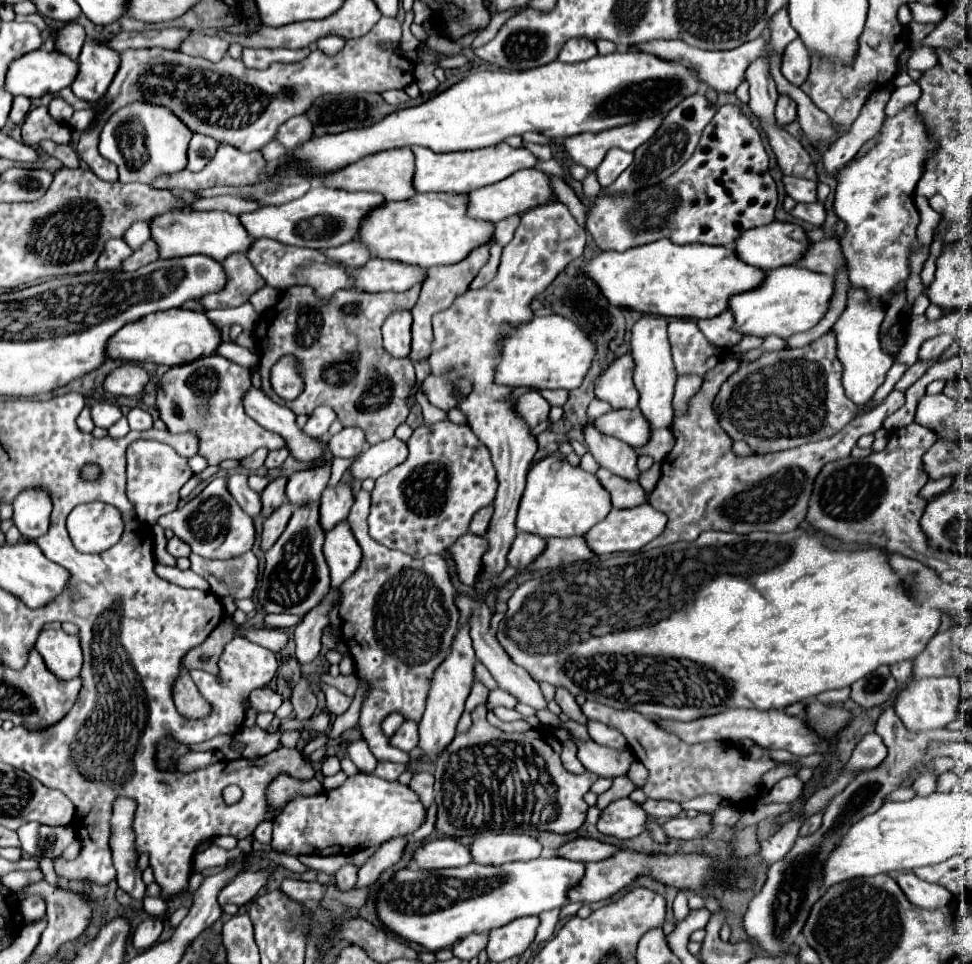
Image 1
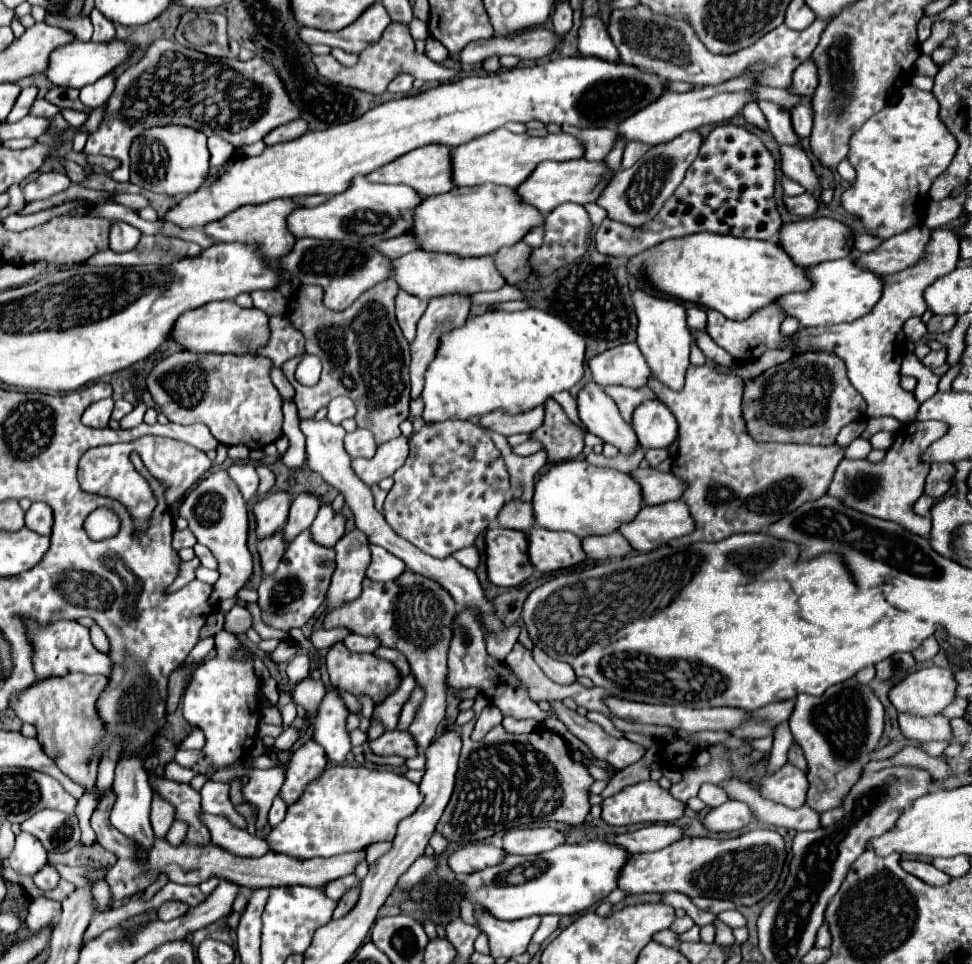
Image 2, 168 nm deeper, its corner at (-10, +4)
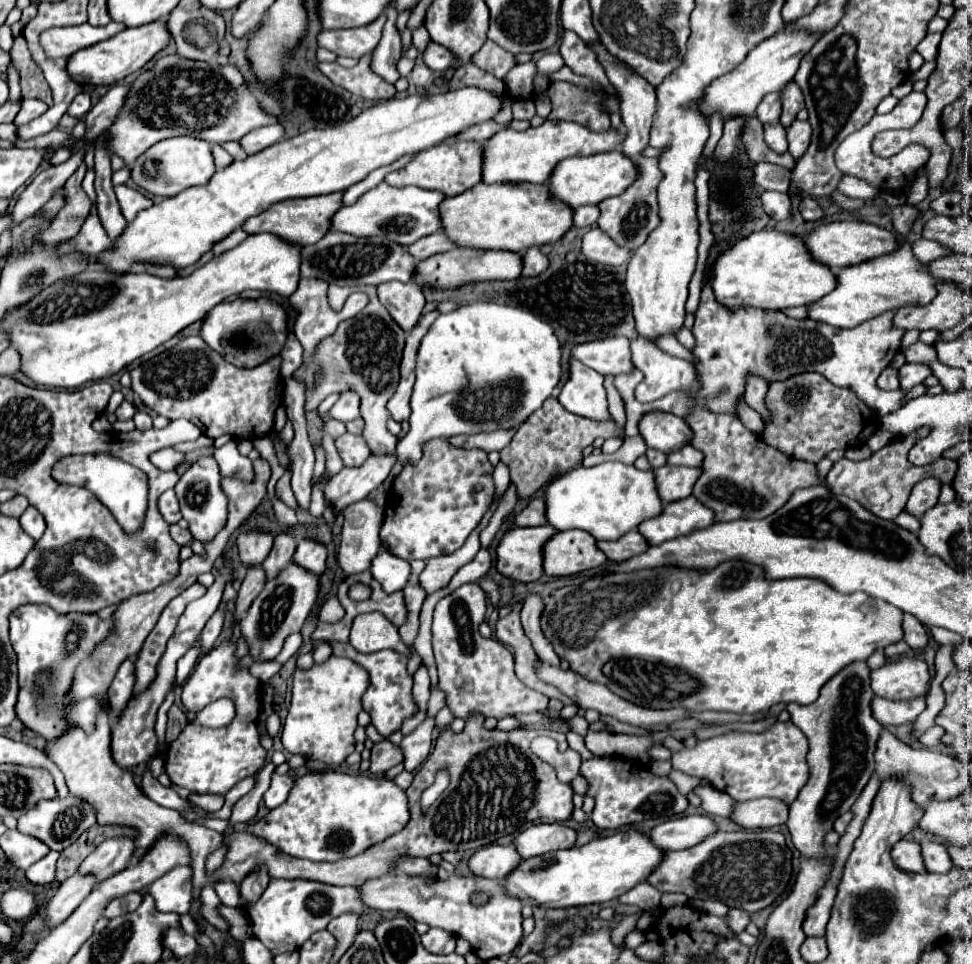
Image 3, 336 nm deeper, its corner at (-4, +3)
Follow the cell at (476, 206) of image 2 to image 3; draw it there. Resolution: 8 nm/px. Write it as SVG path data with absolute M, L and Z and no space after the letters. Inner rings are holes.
M476 184L440 202L444 234L460 248L522 252L530 246L554 244L572 226L572 208L550 198L546 184Z

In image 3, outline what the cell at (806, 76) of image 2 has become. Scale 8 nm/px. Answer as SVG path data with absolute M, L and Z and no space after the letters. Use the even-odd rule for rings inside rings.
M790 80L782 92L780 92L780 102L782 102L782 116L780 116L780 124L782 126L788 126L794 118L796 118L796 112L800 108L804 108L804 96L802 92L798 90L798 84L794 80Z

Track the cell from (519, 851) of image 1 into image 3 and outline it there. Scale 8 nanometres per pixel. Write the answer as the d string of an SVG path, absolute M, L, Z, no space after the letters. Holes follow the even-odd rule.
M536 824L522 830L512 844L520 858L542 856L546 852L572 848L576 844L576 832L562 824Z

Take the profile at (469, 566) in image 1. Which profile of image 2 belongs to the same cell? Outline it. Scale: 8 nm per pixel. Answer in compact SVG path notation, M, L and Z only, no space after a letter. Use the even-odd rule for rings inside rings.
M492 527L486 533L488 579L500 587L518 587L532 573L528 557L528 537L522 531Z

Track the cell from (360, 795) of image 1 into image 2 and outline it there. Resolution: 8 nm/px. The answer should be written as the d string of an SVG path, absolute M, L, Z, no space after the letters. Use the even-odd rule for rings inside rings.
M334 765L312 779L300 799L292 803L280 825L266 835L270 851L298 859L334 857L364 849L378 841L392 841L398 823L422 803L418 785L404 775L384 769Z

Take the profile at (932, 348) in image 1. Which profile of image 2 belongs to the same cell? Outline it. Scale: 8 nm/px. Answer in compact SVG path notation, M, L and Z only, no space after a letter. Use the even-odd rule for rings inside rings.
M942 349L942 351L930 351L930 353L922 359L922 363L924 363L928 369L936 369L936 367L940 367L940 365L946 363L946 351L944 351L944 349Z

